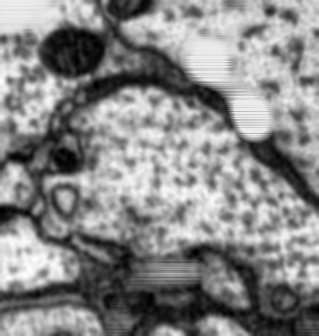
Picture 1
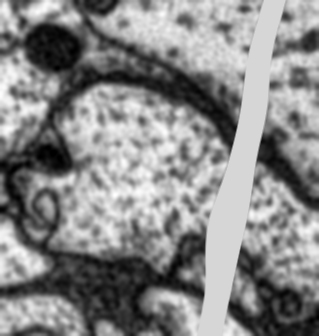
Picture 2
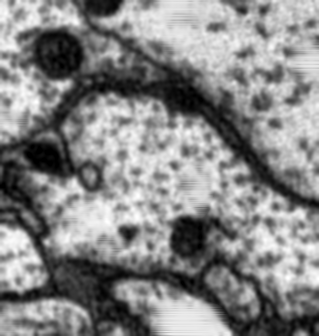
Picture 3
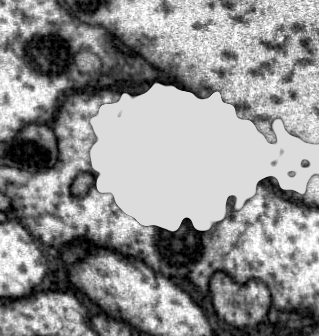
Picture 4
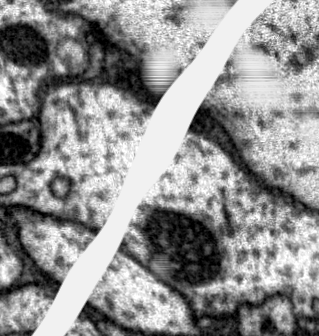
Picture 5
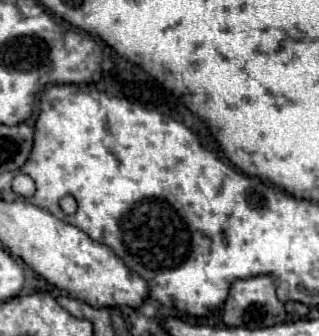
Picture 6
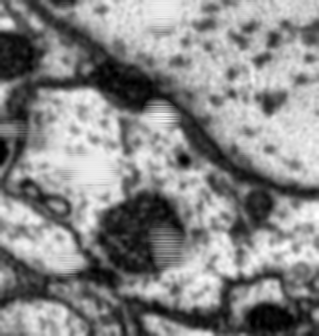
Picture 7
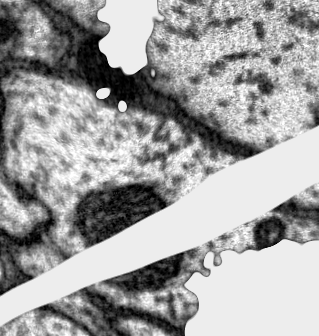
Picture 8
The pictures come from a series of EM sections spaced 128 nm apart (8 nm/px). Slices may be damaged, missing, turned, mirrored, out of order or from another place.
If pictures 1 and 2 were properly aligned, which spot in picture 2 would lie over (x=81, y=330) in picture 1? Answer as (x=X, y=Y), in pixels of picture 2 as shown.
(x=64, y=325)

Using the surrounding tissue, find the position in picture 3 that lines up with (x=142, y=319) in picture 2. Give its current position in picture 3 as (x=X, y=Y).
(x=149, y=321)

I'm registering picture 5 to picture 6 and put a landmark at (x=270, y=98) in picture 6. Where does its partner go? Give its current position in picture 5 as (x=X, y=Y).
(x=286, y=110)

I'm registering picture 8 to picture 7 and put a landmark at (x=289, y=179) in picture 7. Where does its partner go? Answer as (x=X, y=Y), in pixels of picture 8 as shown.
(x=299, y=203)

